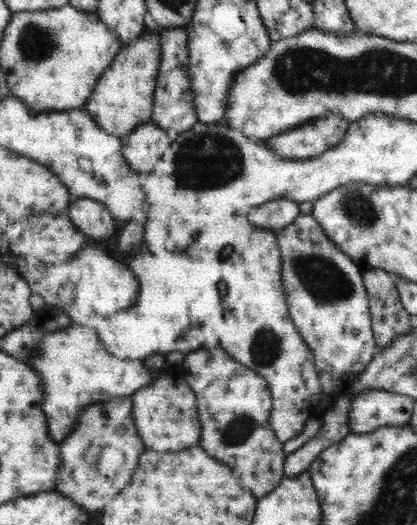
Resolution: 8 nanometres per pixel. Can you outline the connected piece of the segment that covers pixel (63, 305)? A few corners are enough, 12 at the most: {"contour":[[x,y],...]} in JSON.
{"contour":[[101,247],[28,265],[32,296],[98,330],[134,306],[136,276]]}

